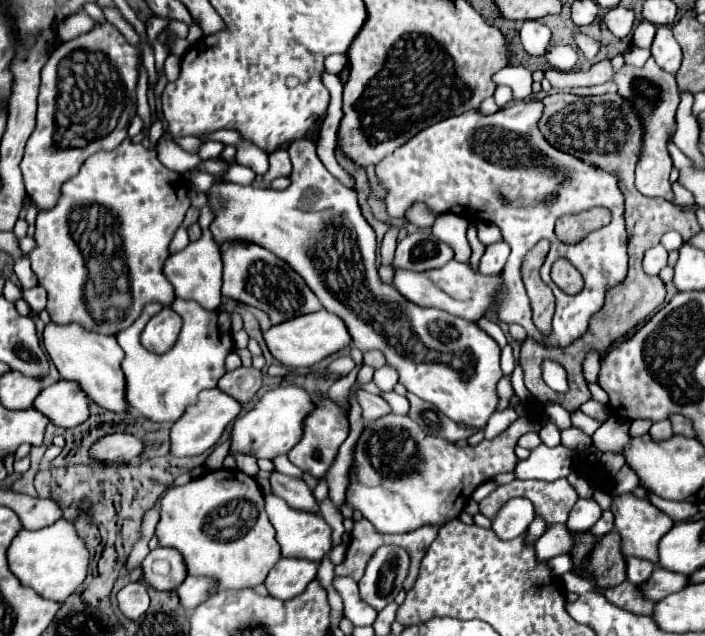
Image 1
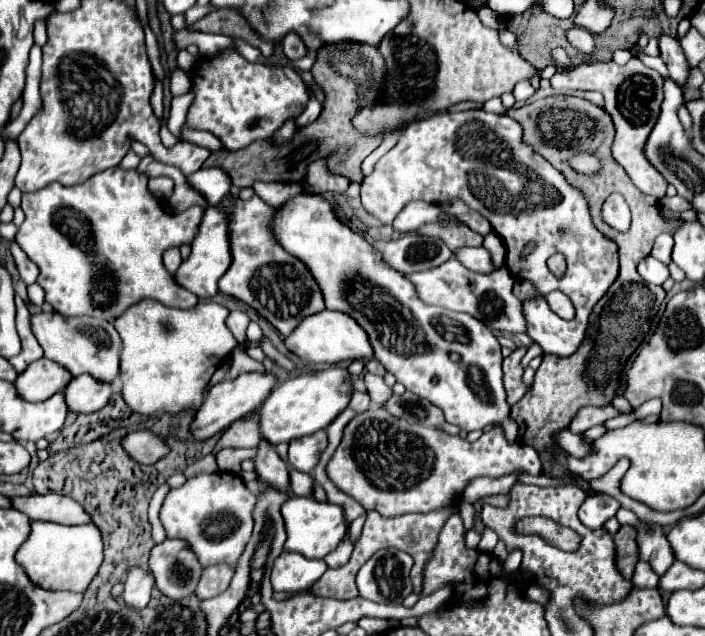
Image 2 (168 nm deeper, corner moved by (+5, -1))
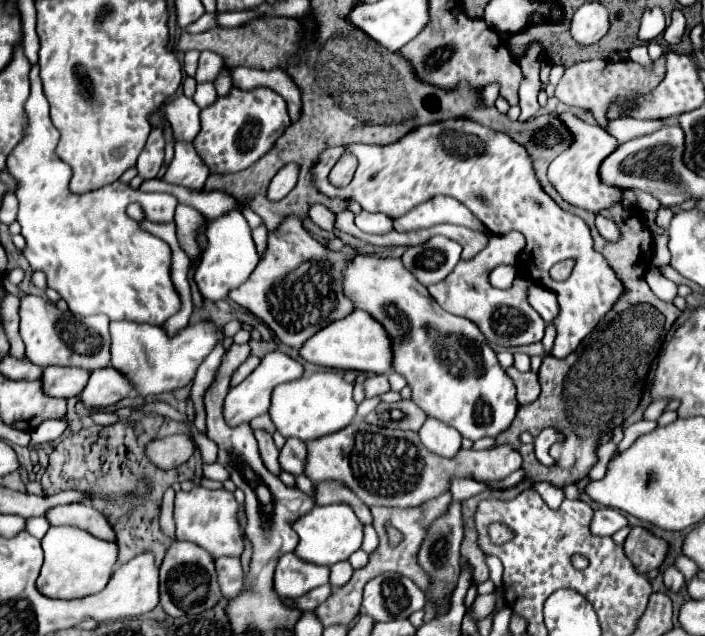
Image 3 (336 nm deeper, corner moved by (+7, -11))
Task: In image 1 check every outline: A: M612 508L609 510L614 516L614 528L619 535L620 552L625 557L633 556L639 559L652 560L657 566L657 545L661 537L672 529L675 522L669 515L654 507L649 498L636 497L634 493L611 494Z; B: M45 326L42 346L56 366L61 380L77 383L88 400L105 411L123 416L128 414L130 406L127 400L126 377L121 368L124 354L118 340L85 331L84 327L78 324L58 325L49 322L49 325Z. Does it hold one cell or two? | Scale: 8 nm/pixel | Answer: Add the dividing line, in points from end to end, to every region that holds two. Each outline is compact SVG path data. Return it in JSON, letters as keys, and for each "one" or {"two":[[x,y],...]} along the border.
{"A":"one","B":"one"}

